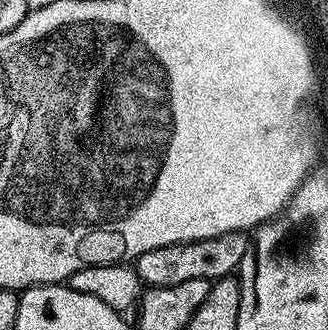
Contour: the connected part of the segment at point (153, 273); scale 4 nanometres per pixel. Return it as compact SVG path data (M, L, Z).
M244 232L224 233L211 239L188 241L185 245L168 245L147 251L136 257L135 268L142 286L151 289L175 287L179 283L187 283L187 279L207 279L212 283L221 277L236 274L243 263L243 255L247 255L250 248L250 238Z

